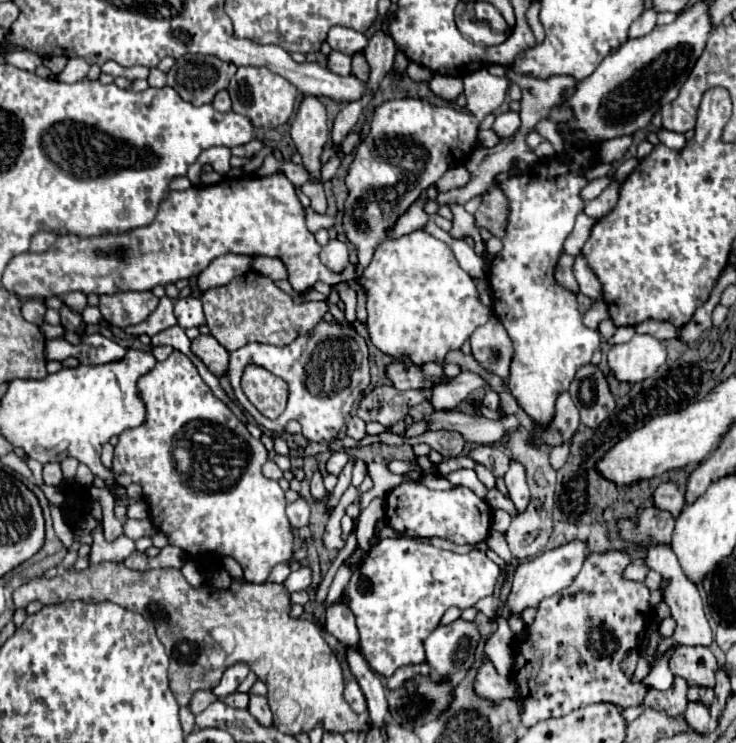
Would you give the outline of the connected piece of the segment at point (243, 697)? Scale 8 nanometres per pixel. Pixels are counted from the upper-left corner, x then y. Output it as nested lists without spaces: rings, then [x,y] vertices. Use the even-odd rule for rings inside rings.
[[[233,692],[233,694],[229,694],[223,702],[225,702],[227,706],[233,706],[233,708],[247,708],[247,704],[249,704],[249,694]]]

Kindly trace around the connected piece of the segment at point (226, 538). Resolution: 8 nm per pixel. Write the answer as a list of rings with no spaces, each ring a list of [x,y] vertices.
[[[173,350],[165,362],[157,362],[151,372],[143,374],[137,382],[137,390],[145,404],[145,422],[119,434],[111,466],[117,484],[125,488],[139,484],[143,488],[151,522],[167,536],[171,546],[181,548],[189,558],[209,566],[231,556],[241,568],[253,568],[253,582],[265,582],[275,564],[291,558],[293,532],[285,516],[287,502],[281,486],[261,472],[261,466],[267,462],[263,442],[253,438],[241,420],[211,394],[195,364],[179,350]]]

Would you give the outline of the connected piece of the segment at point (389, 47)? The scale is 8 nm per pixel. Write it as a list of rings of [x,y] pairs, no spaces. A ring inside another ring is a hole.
[[[377,30],[371,38],[363,54],[367,56],[367,62],[371,66],[371,76],[369,84],[381,84],[381,80],[387,76],[387,72],[393,68],[393,58],[395,58],[395,44],[393,40],[383,32]]]

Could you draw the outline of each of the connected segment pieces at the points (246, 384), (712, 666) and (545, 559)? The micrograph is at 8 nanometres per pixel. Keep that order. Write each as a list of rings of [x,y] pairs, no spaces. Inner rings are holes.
[[[247,366],[241,386],[247,398],[255,404],[255,408],[267,418],[277,418],[287,406],[289,386],[283,378],[271,374],[269,370],[263,370],[259,366]]]
[[[675,648],[669,658],[669,670],[673,676],[687,680],[689,686],[715,688],[715,676],[719,672],[717,660],[709,648]]]
[[[575,540],[575,542],[569,542],[561,548],[543,552],[543,554],[527,560],[527,562],[517,564],[515,572],[513,572],[513,586],[511,586],[511,592],[509,592],[507,602],[503,606],[503,616],[507,620],[511,616],[521,618],[525,608],[535,608],[543,598],[559,592],[563,586],[569,586],[573,582],[575,574],[579,574],[583,560],[585,560],[585,542]]]

